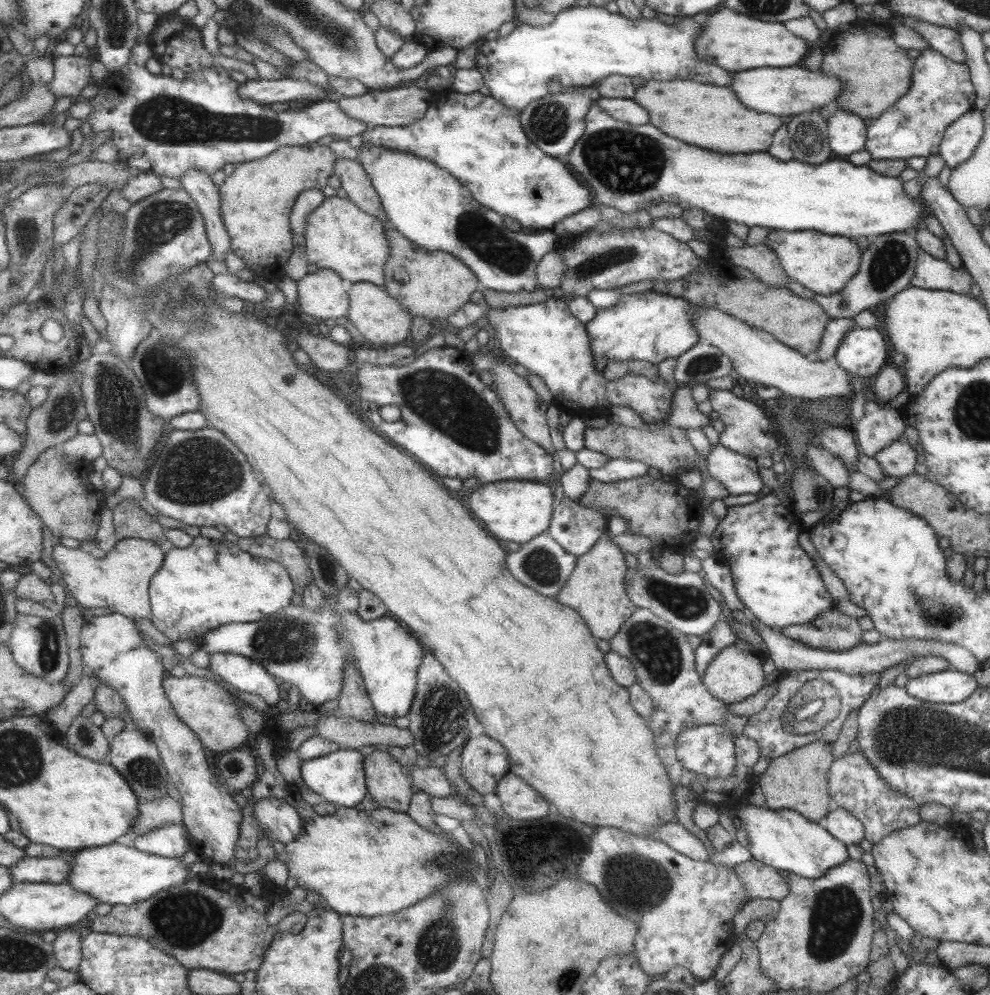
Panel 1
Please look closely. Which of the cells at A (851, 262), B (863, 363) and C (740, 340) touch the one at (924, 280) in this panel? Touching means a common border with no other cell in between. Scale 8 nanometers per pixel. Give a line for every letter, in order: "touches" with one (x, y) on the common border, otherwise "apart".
A: apart
B: apart
C: apart

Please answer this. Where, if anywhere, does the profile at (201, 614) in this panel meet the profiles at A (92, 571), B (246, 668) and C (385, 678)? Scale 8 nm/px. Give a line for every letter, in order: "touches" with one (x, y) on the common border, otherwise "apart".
A: touches (151, 583)
B: apart
C: touches (248, 621)

